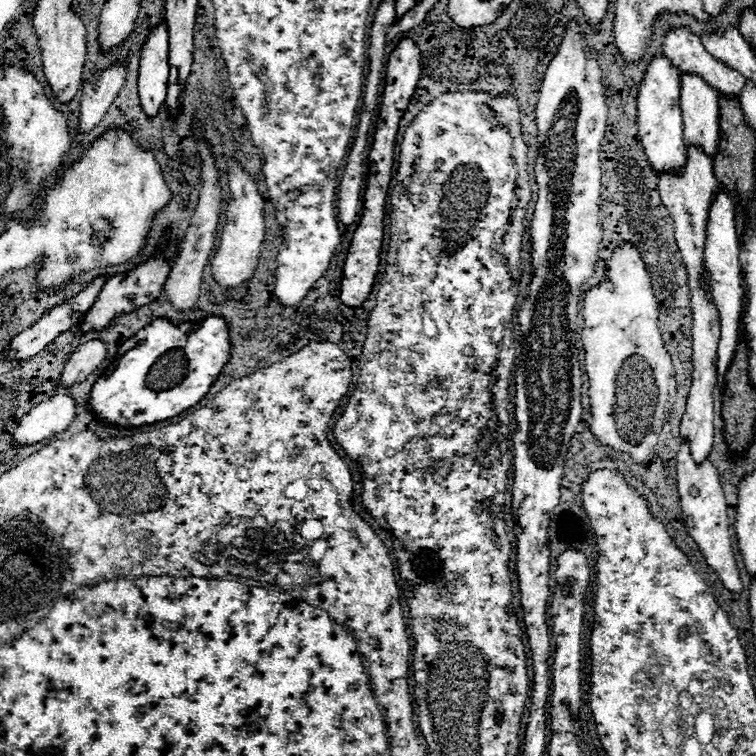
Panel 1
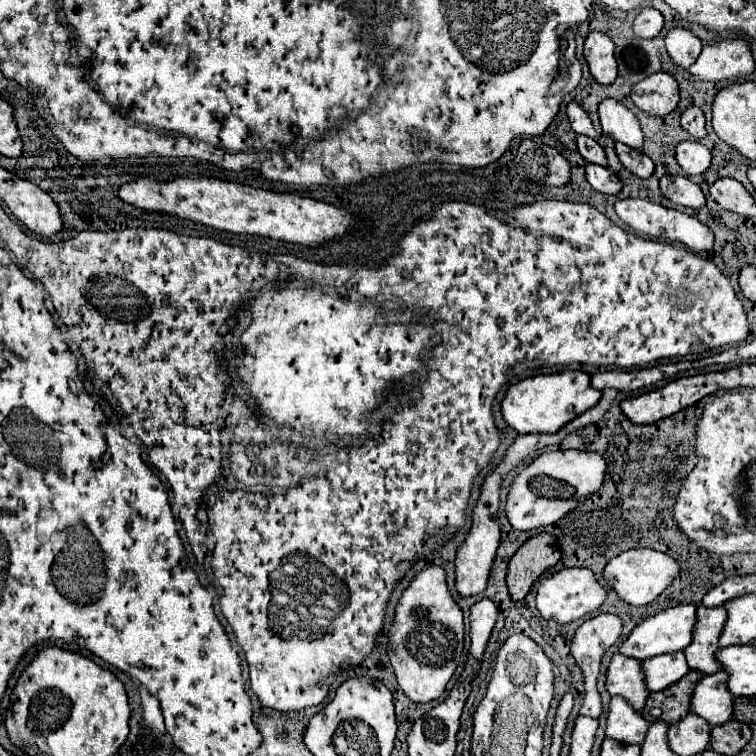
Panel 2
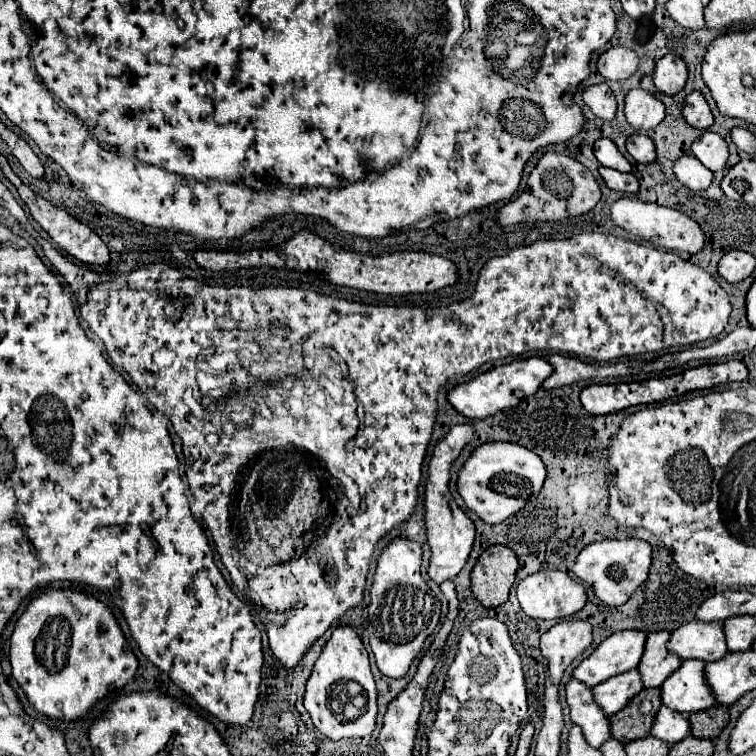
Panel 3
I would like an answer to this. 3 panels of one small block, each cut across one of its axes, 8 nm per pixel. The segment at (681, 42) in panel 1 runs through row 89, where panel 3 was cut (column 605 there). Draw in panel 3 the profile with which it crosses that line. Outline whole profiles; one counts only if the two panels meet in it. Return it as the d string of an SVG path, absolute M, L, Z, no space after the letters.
M572 678L566 684L566 702L570 706L572 722L582 728L590 746L600 748L604 742L612 738L610 720L602 712L602 708L594 702L594 694L590 686Z

